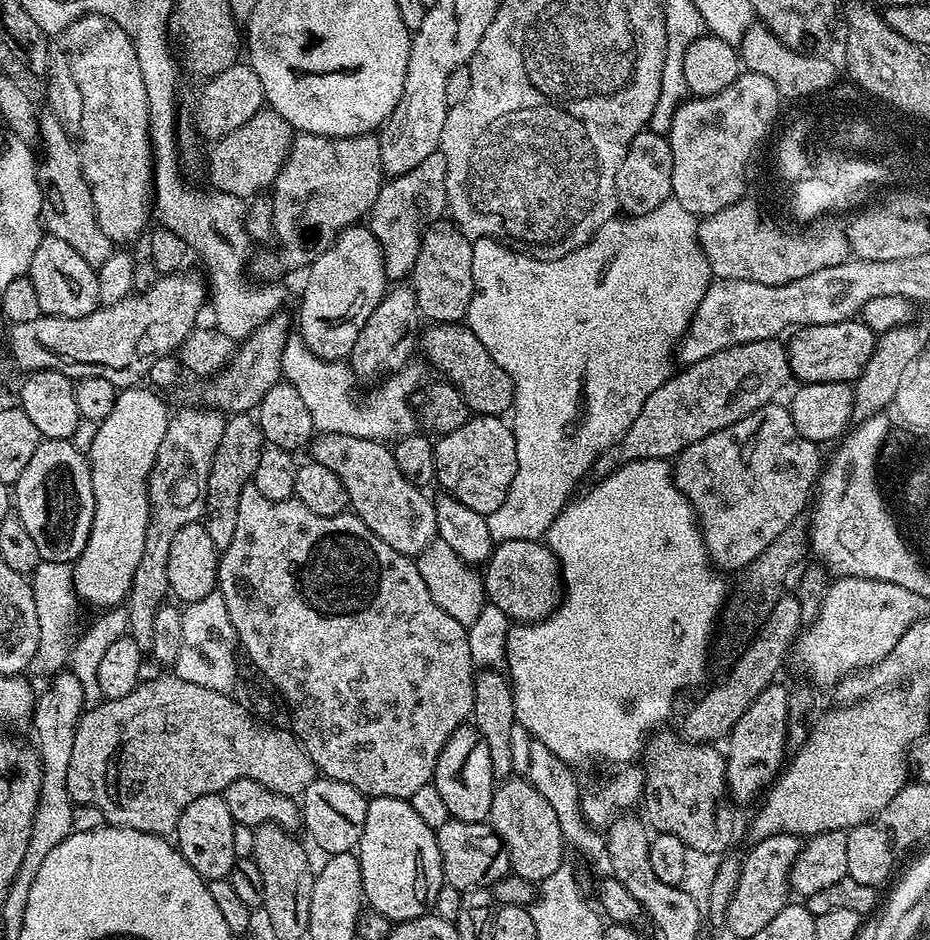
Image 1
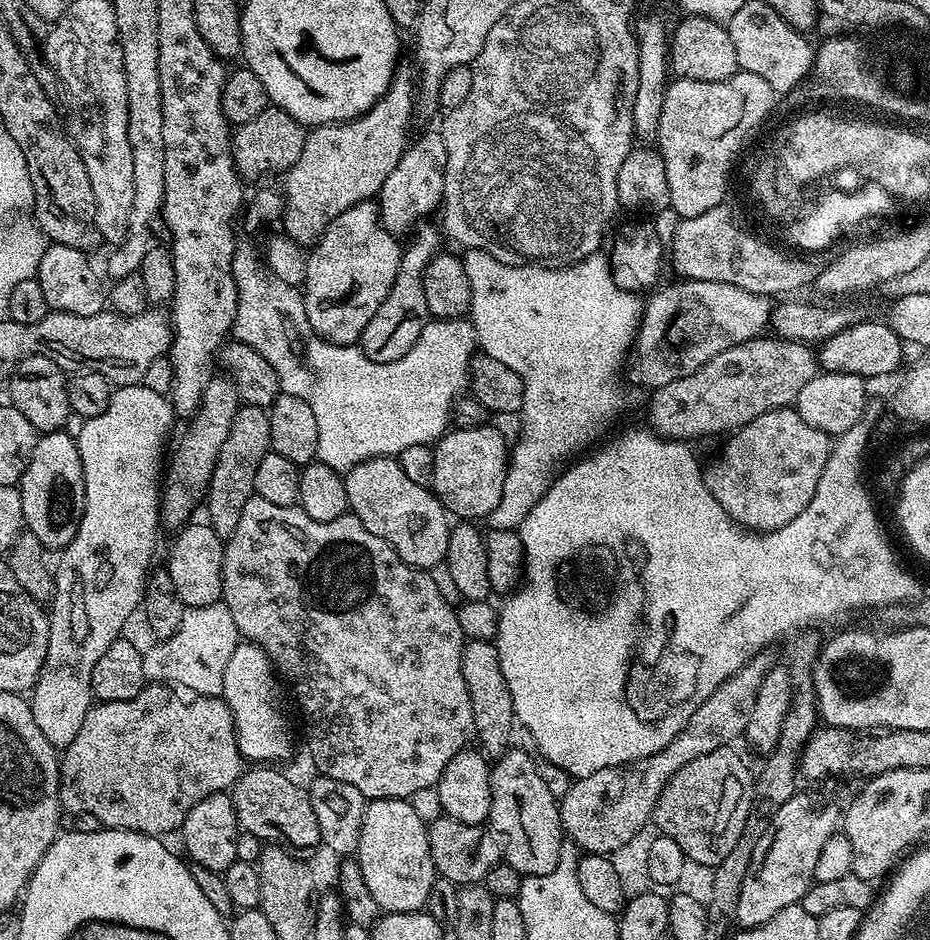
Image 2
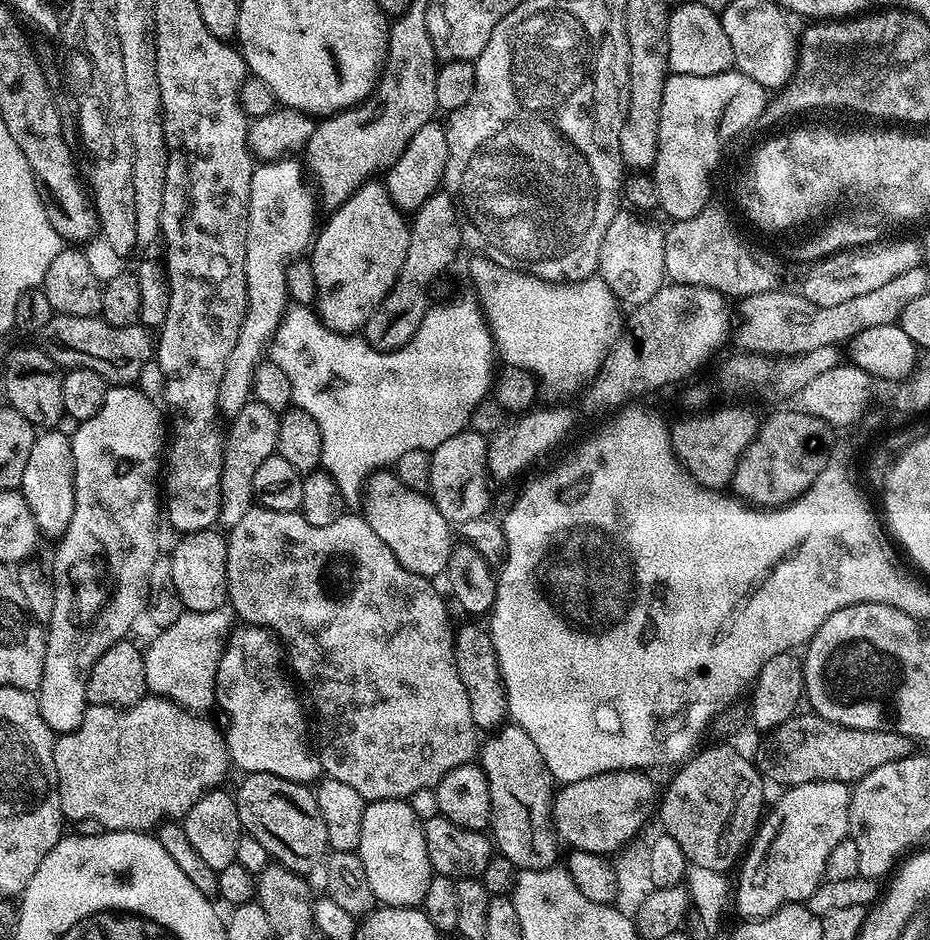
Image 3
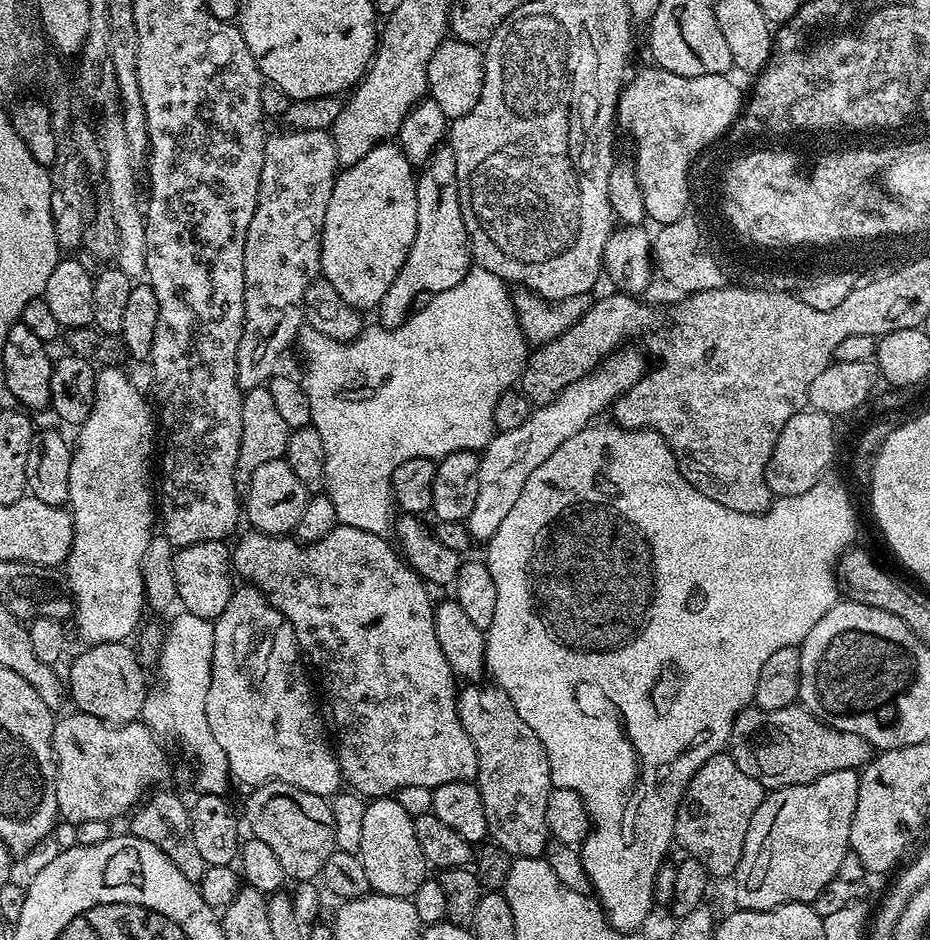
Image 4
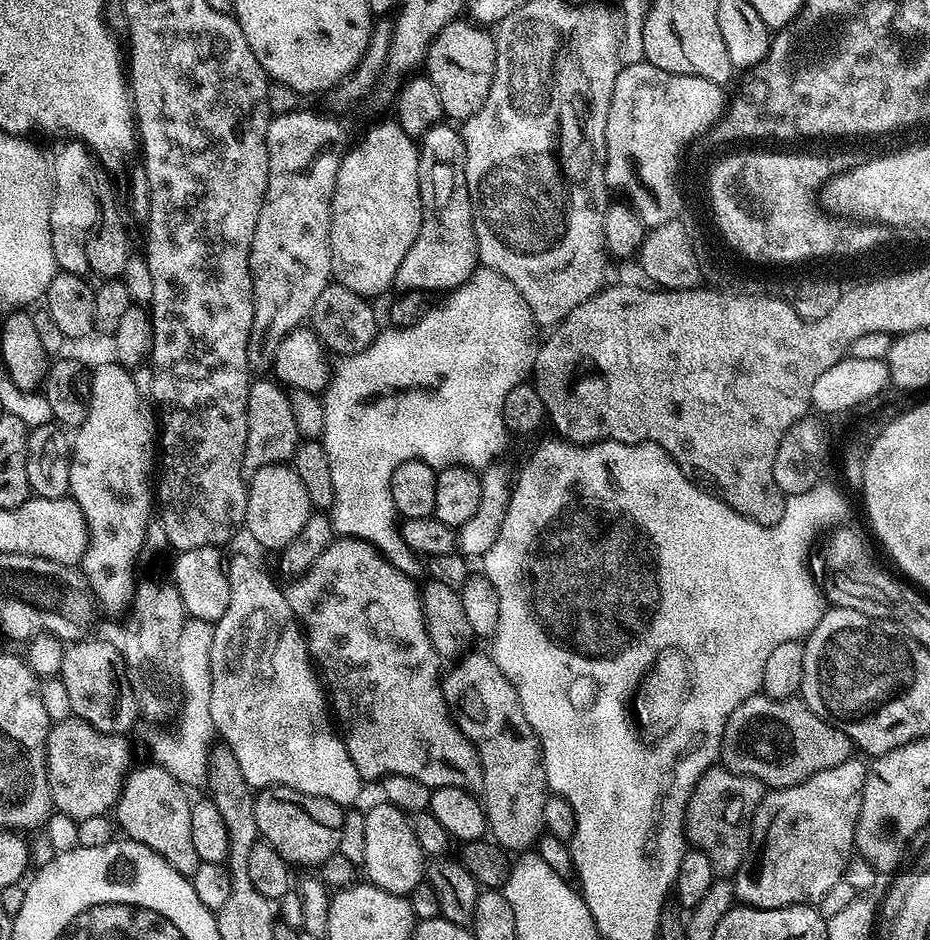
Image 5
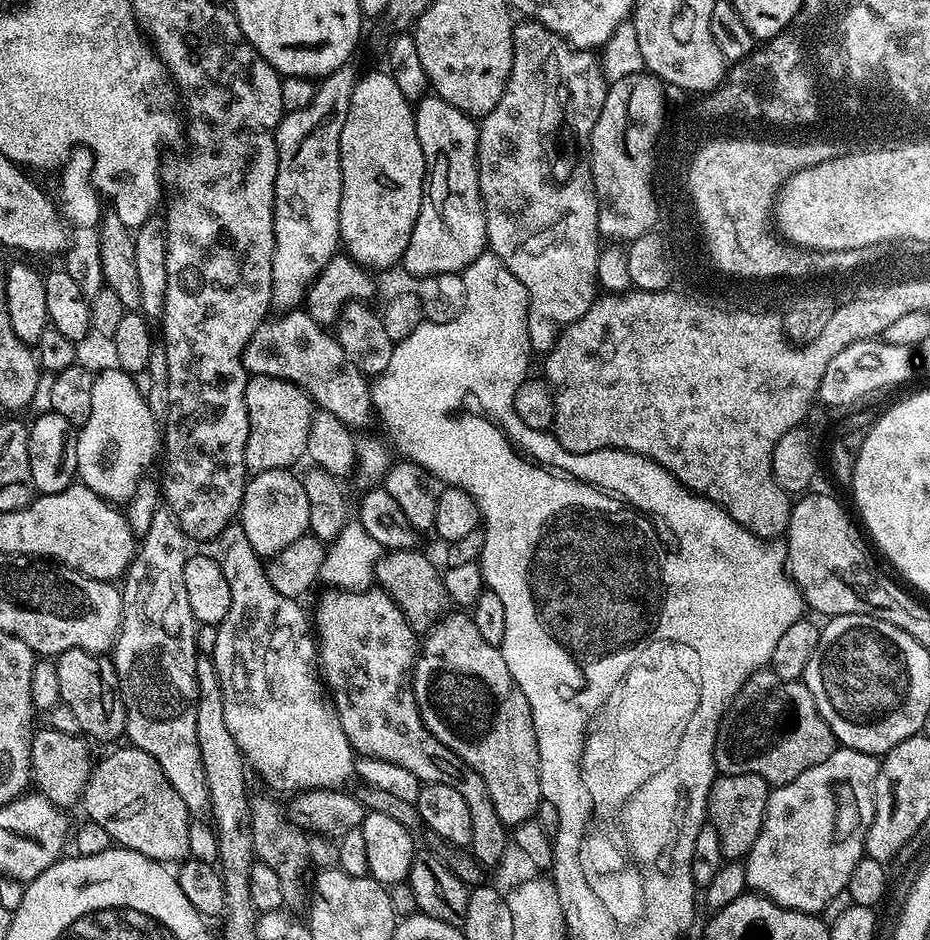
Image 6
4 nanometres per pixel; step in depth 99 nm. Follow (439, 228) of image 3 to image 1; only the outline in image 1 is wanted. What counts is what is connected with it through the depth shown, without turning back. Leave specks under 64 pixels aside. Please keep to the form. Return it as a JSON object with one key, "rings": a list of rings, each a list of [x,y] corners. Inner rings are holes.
{"rings":[[[396,286],[385,292],[382,302],[366,318],[366,326],[358,333],[358,339],[354,341],[354,350],[350,357],[350,367],[353,372],[384,372],[391,374],[399,372],[409,363],[408,360],[418,348],[418,333],[422,328],[422,317],[418,302],[411,287]]]}

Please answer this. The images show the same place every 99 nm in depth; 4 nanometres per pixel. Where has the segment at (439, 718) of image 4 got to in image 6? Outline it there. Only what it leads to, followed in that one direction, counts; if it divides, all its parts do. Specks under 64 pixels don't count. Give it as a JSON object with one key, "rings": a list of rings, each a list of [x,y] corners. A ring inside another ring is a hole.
{"rings":[[[379,587],[362,592],[324,591],[328,592],[321,594],[316,616],[314,612],[318,664],[353,753],[394,762],[424,784],[454,786],[470,810],[470,822],[474,822],[470,845],[474,858],[486,866],[498,863],[510,848],[510,832],[494,810],[482,774],[462,762],[454,750],[442,746],[422,722],[414,687],[418,634],[391,596]]]}

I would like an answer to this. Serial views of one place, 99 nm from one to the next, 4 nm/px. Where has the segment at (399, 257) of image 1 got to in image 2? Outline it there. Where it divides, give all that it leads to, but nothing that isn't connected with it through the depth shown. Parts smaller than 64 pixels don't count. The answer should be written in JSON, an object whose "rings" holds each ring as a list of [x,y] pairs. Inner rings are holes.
{"rings":[[[432,130],[425,136],[411,141],[404,149],[402,158],[398,158],[398,166],[390,173],[390,178],[382,182],[382,190],[378,197],[380,221],[392,231],[392,235],[400,238],[403,232],[411,233],[432,211],[441,207],[444,199],[444,175],[446,174],[446,142],[439,131]]]}

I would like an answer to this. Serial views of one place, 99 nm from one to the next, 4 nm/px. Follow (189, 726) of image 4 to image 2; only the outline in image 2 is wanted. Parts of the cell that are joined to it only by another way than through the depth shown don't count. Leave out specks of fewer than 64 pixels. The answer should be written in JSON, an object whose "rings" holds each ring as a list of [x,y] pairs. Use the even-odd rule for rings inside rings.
{"rings":[[[223,601],[212,603],[210,606],[185,608],[182,622],[179,623],[179,628],[174,635],[153,643],[154,646],[143,651],[143,674],[151,683],[165,683],[195,695],[220,696],[226,665],[230,662],[230,657],[239,643],[240,635],[237,626],[234,625],[233,615]]]}

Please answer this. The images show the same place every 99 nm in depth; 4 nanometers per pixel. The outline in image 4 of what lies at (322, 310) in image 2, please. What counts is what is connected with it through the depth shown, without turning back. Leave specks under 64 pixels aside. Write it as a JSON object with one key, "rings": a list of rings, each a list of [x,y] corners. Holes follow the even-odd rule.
{"rings":[[[396,142],[374,146],[366,158],[347,165],[337,175],[326,206],[324,229],[320,232],[320,271],[323,280],[330,282],[352,308],[379,309],[382,298],[386,298],[386,290],[390,290],[394,278],[398,278],[398,270],[402,270],[402,262],[406,262],[406,254],[410,254],[418,230],[417,179],[413,164]]]}

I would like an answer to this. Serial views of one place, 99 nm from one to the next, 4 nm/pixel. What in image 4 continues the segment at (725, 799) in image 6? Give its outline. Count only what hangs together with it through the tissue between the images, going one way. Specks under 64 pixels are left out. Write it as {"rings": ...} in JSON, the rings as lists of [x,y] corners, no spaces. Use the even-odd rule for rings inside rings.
{"rings":[[[727,751],[711,756],[694,774],[684,791],[680,809],[676,815],[675,843],[685,848],[687,855],[706,866],[709,877],[731,877],[742,858],[742,846],[746,846],[746,830],[750,830],[750,818],[764,800],[766,790],[750,774],[738,770],[738,762]]]}

